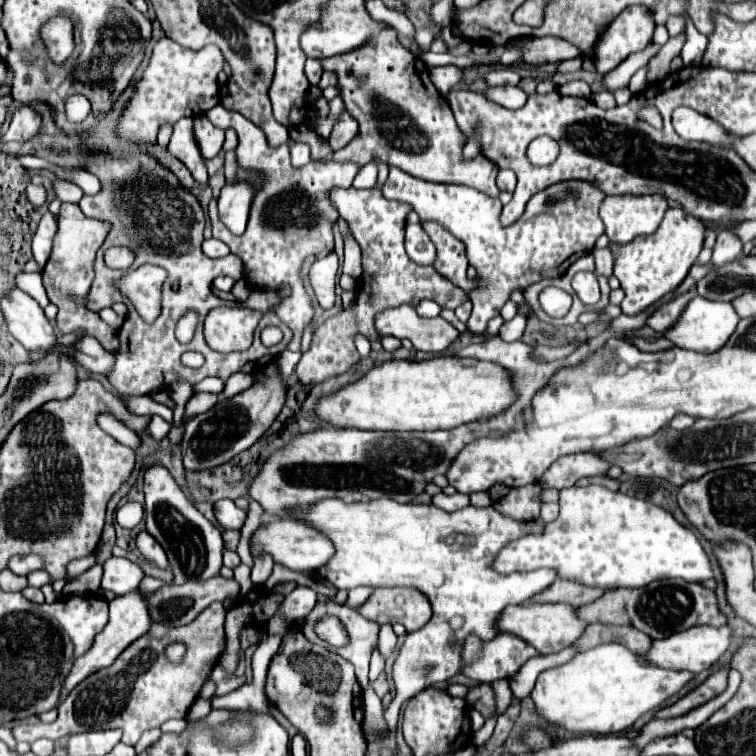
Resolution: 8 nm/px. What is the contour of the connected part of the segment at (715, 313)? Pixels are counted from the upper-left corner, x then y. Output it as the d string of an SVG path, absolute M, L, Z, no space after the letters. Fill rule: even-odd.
M695 296L695 298L691 298L691 302L683 310L683 314L679 316L679 322L675 322L673 328L663 332L663 338L673 342L677 348L687 348L687 350L695 350L695 352L715 352L735 332L737 322L739 322L739 316L735 314L735 310L729 302L713 302L713 300Z

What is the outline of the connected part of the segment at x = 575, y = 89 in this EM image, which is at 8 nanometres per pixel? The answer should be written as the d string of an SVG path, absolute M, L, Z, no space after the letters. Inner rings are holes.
M577 80L577 82L569 82L569 84L565 84L565 86L559 86L557 88L561 94L569 94L569 96L581 96L581 98L587 98L589 96L589 86L585 84L585 82L581 82L581 80Z

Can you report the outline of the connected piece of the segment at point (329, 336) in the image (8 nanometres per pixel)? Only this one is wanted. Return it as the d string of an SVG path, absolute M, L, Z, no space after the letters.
M335 188L329 194L331 204L339 212L341 218L345 218L351 226L351 232L361 246L363 252L363 274L357 280L357 306L351 312L341 312L339 316L329 318L321 328L315 330L311 346L307 352L303 352L303 358L297 364L297 376L303 384L321 382L333 374L341 374L349 370L357 360L359 352L353 344L353 336L357 332L371 338L381 338L381 334L373 326L373 318L377 312L399 306L399 304L413 304L417 306L419 300L429 298L435 300L441 308L455 310L463 302L469 300L469 294L455 286L453 282L447 282L447 278L439 276L439 272L433 266L419 266L411 262L411 258L405 252L403 246L403 232L405 232L405 220L411 212L411 206L387 200L381 196L379 188L369 190L355 190L355 188Z

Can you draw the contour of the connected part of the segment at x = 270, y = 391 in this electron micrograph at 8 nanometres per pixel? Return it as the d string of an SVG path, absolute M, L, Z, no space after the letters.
M271 362L263 370L261 382L255 382L251 388L235 394L233 398L221 400L211 410L187 420L185 436L181 440L183 466L187 470L213 468L247 450L259 436L263 436L269 430L273 420L281 412L285 398L287 398L287 382L279 374L277 364Z

